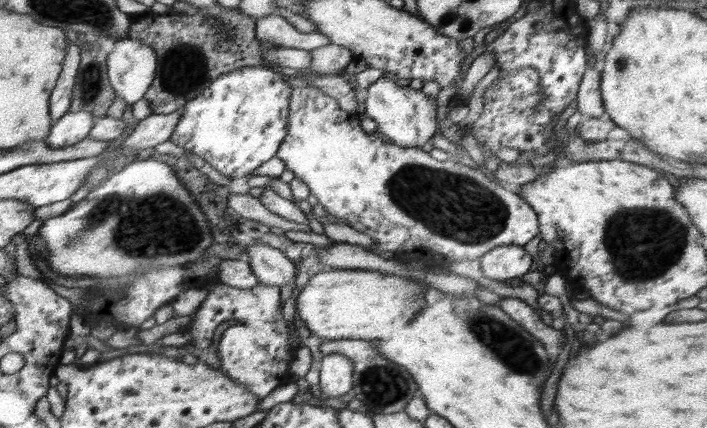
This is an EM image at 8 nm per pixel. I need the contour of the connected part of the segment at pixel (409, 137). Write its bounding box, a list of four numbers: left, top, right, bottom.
[364,76,437,148]

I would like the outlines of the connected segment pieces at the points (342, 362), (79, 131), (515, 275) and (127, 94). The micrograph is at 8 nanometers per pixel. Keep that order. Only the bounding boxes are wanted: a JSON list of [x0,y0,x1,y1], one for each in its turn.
[[320,354,354,398],[45,112,97,149],[479,245,533,283],[107,38,156,104]]

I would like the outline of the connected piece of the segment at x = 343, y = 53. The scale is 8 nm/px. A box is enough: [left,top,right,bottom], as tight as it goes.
[308,43,355,75]

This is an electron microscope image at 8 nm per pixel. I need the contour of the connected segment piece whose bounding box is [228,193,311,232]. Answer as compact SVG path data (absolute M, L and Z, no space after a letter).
M230 194L228 196L228 206L234 210L234 213L246 220L256 220L262 222L266 226L276 226L285 231L310 232L311 229L306 223L297 223L283 216L278 216L274 212L268 210L262 204L260 198L247 194Z

